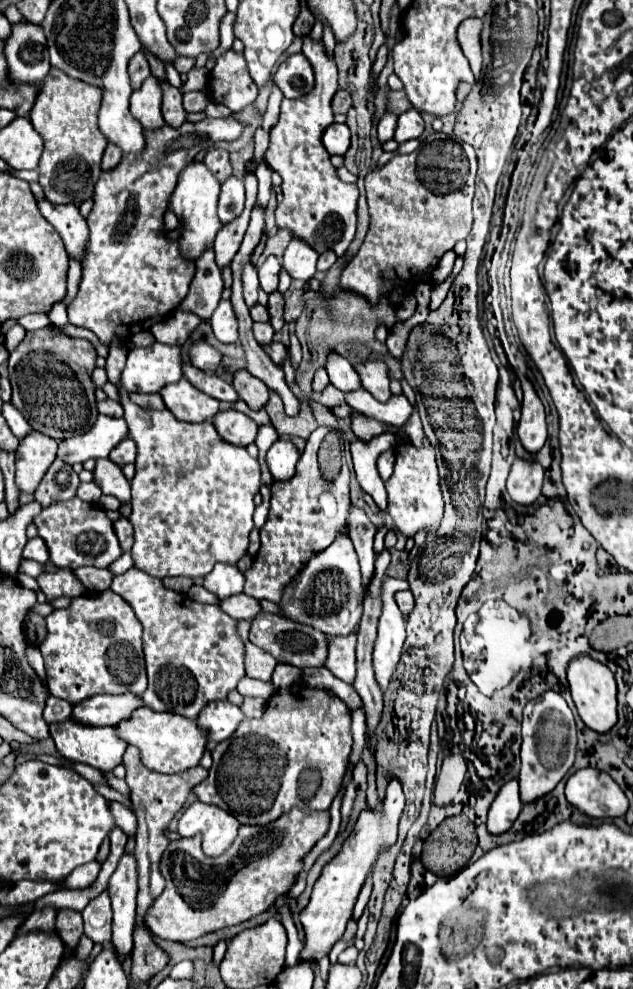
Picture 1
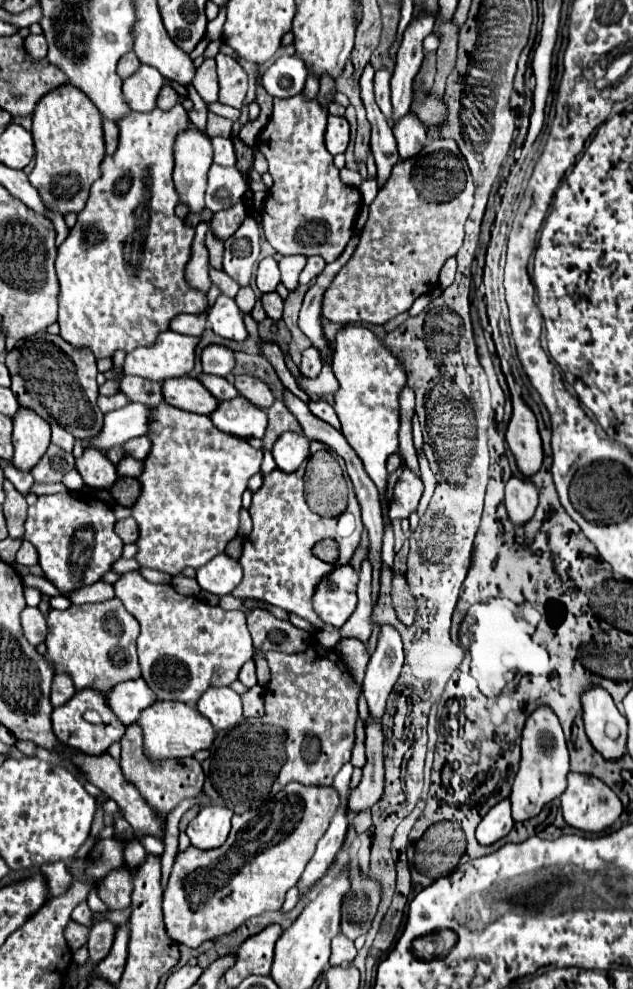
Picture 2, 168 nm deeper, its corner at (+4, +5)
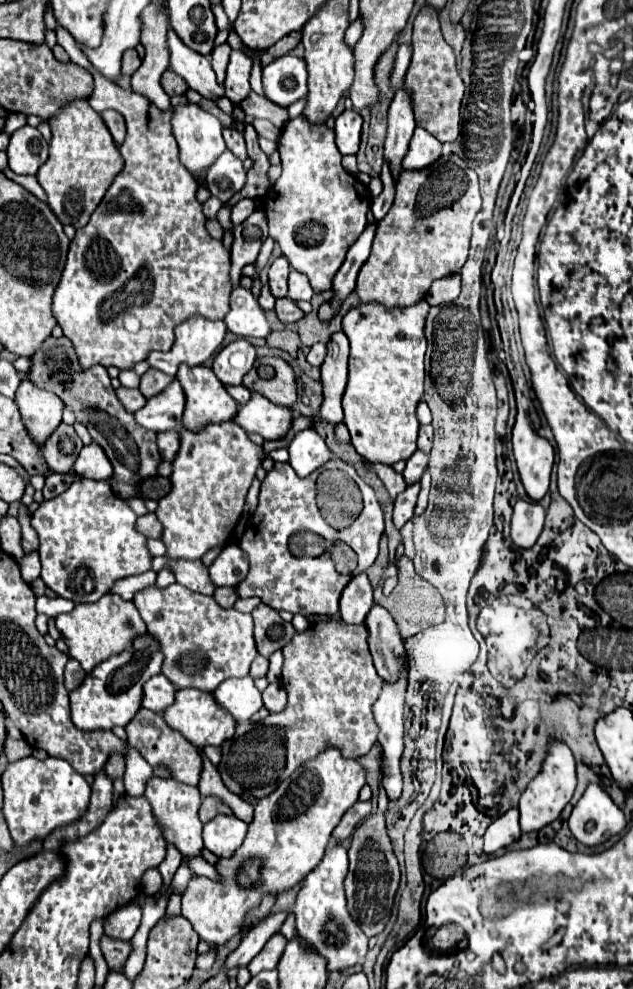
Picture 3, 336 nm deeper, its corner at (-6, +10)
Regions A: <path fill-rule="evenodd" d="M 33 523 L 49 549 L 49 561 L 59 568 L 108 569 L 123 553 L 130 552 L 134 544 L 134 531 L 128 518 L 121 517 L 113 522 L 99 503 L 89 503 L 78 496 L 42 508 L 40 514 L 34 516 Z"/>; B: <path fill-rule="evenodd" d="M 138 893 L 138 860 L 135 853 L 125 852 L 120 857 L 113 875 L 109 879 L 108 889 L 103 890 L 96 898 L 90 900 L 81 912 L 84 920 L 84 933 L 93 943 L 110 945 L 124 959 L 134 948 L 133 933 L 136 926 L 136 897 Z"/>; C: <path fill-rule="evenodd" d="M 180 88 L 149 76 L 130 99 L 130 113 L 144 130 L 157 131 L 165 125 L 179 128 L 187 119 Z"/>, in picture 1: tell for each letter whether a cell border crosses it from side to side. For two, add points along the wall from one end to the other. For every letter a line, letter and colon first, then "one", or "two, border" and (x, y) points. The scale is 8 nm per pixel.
A: two, border (113, 522), (112, 528), (120, 548), (124, 552)
B: two, border (108, 889), (107, 892), (111, 905), (111, 943)
C: two, border (159, 80), (157, 82), (161, 91), (161, 115), (166, 124)

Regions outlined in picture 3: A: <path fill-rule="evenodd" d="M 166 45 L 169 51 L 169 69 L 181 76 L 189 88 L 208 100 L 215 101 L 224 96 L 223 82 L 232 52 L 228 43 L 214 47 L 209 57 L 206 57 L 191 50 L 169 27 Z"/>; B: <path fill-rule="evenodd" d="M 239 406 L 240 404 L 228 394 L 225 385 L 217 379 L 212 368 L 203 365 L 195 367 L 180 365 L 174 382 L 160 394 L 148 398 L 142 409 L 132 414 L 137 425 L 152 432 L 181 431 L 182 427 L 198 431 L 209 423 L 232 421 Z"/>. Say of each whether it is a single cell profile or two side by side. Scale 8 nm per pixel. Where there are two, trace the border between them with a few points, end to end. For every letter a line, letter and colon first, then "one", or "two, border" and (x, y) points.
A: two, border (209, 57), (215, 79), (222, 85)
B: two, border (174, 379), (178, 382), (184, 394), (185, 401), (181, 417), (182, 426)

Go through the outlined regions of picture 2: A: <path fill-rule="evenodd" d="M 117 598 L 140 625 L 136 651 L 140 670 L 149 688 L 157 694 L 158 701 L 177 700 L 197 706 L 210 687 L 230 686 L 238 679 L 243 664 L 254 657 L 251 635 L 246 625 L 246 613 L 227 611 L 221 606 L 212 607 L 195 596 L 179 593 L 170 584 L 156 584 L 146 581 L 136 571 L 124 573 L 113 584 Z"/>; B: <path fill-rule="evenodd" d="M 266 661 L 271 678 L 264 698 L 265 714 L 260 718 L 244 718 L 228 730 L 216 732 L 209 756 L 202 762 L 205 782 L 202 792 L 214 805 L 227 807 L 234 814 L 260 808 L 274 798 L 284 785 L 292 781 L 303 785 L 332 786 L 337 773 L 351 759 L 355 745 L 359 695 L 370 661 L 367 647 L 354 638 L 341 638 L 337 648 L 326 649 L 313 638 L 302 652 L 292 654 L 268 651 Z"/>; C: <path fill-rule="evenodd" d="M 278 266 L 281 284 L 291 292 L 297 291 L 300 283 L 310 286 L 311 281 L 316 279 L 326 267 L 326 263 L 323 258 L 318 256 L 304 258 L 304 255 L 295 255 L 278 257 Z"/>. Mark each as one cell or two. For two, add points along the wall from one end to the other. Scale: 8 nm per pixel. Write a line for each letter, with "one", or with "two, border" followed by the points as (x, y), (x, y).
A: one
B: two, border (337, 648), (340, 660), (346, 666), (351, 676), (361, 684)
C: two, border (307, 258), (298, 276), (300, 282)

